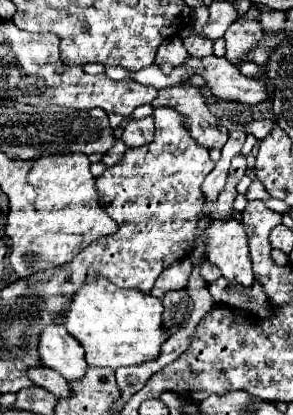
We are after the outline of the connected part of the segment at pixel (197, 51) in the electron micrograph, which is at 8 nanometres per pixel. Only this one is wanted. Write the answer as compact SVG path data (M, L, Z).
M185 34L183 36L183 44L187 48L187 52L195 58L205 58L205 56L211 56L213 54L213 40L209 38L201 38L197 34Z

